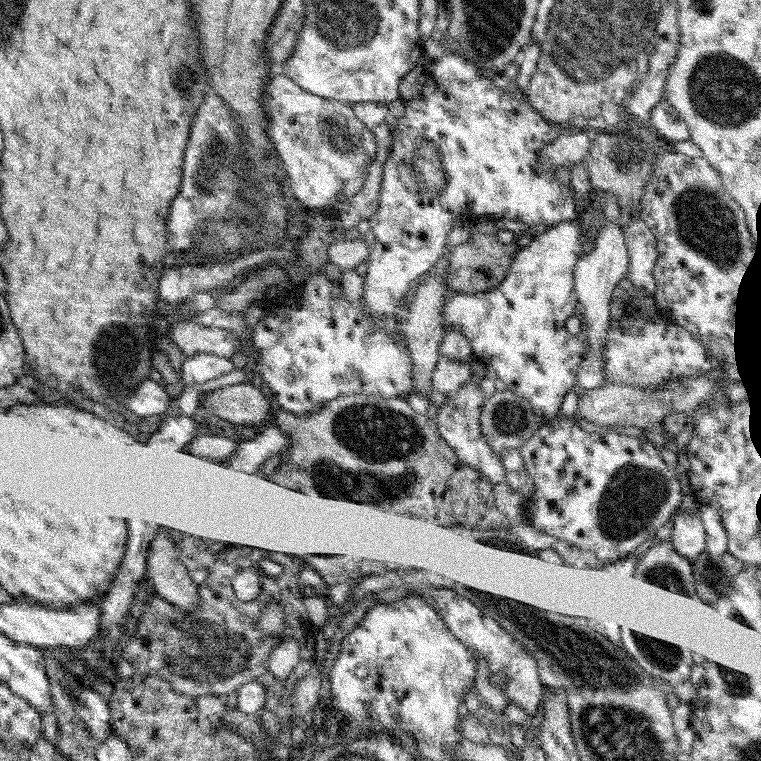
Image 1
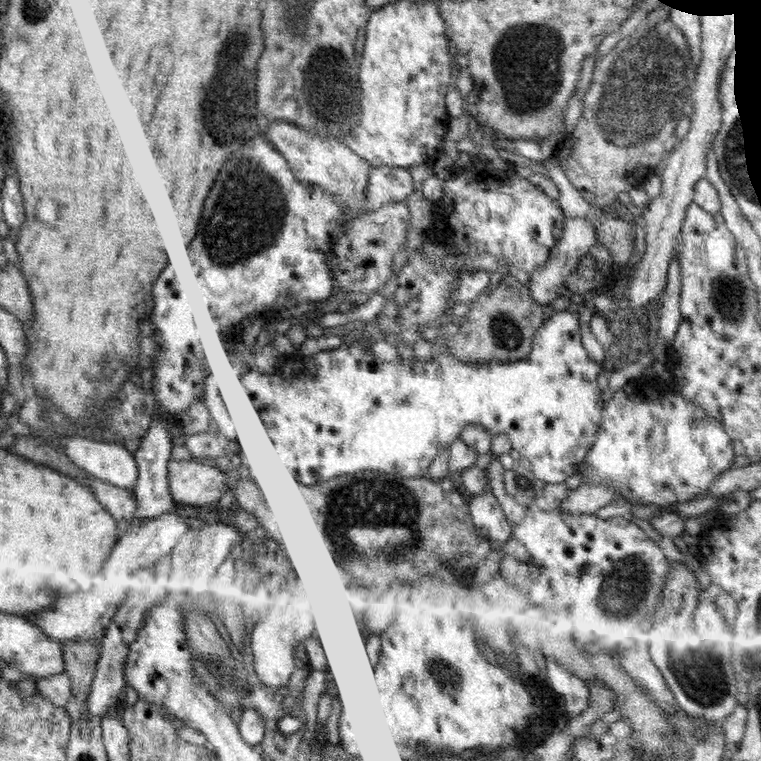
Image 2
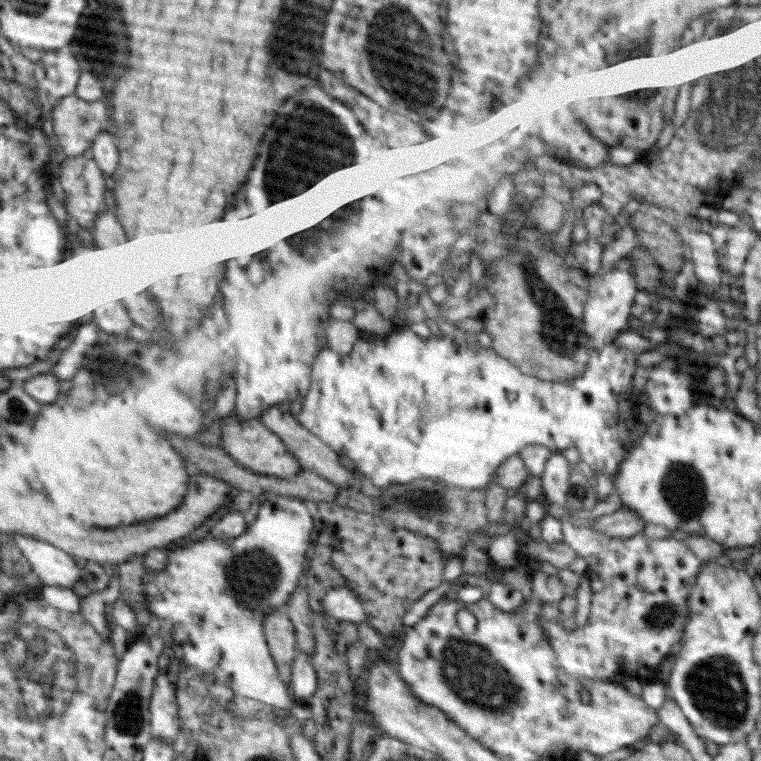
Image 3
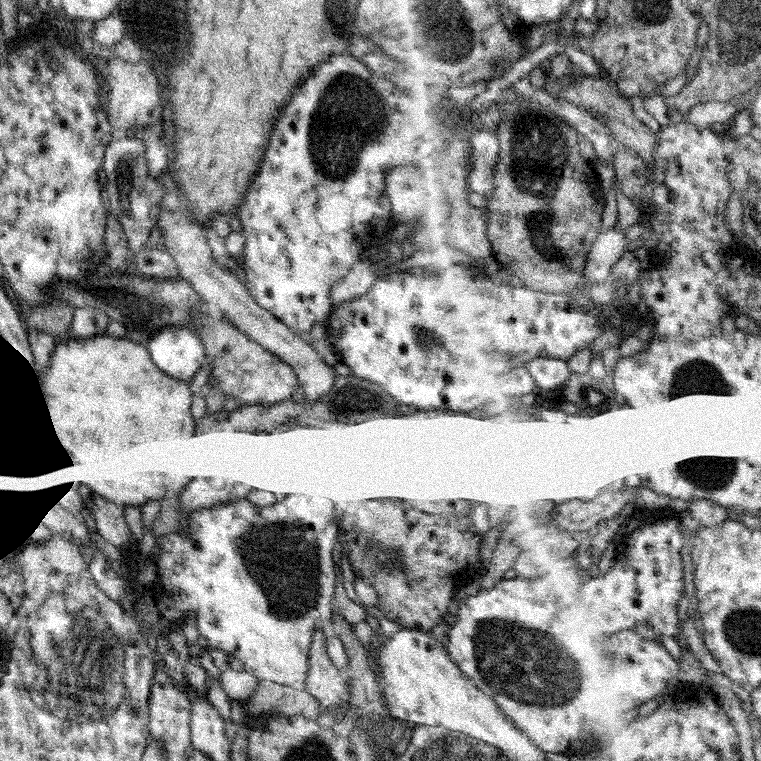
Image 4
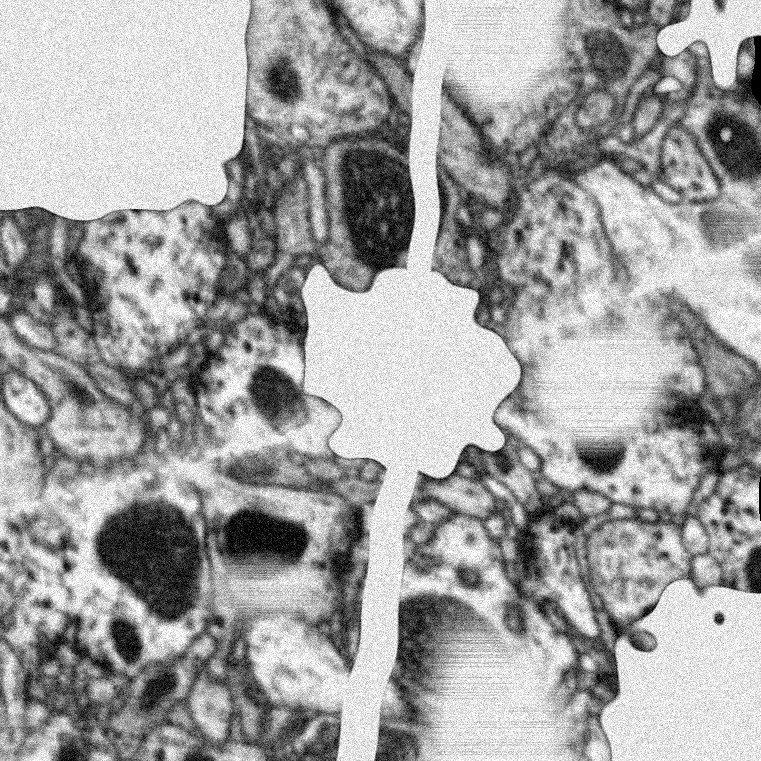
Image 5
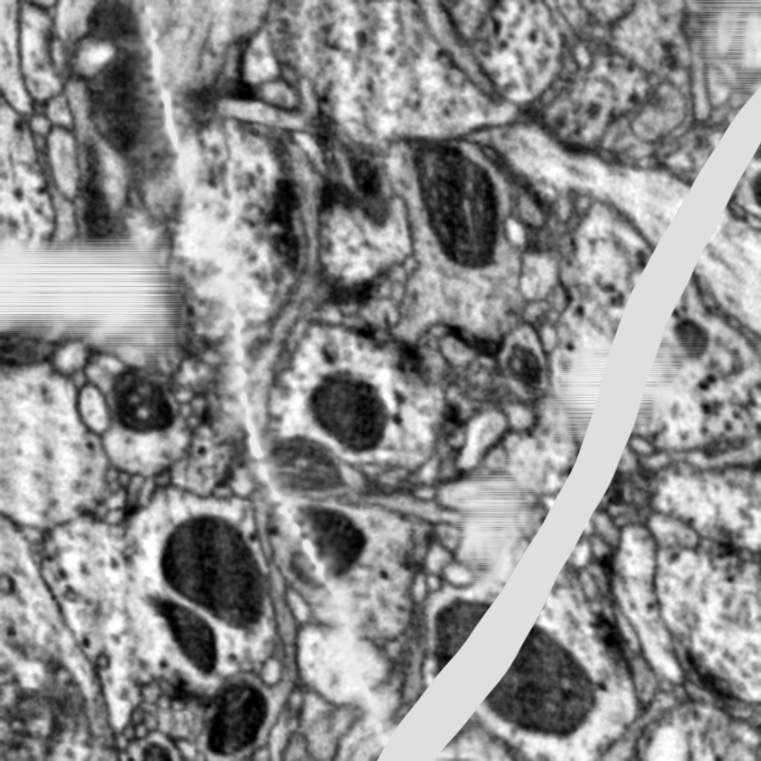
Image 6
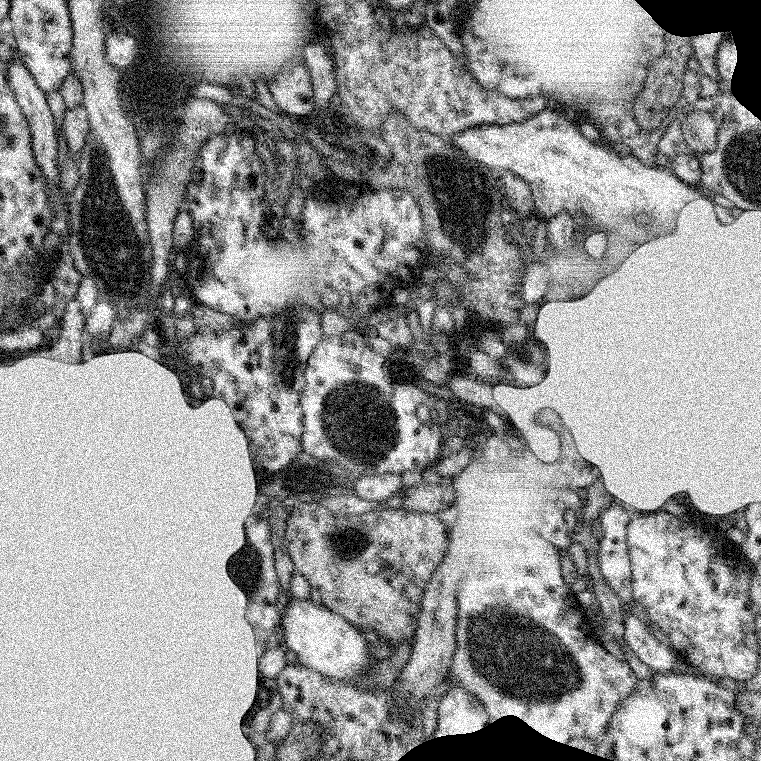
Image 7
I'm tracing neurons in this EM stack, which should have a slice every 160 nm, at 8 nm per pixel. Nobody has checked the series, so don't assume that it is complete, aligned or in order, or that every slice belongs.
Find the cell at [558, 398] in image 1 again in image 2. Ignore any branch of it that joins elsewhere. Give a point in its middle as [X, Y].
[355, 415]

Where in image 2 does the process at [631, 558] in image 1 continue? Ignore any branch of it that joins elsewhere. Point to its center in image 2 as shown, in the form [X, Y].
[636, 661]

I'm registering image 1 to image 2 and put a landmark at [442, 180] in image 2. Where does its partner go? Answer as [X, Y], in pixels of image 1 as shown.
[411, 115]

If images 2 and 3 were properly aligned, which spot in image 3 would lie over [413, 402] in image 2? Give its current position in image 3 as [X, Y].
[478, 403]

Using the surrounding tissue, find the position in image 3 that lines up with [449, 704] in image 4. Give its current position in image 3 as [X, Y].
[413, 718]

